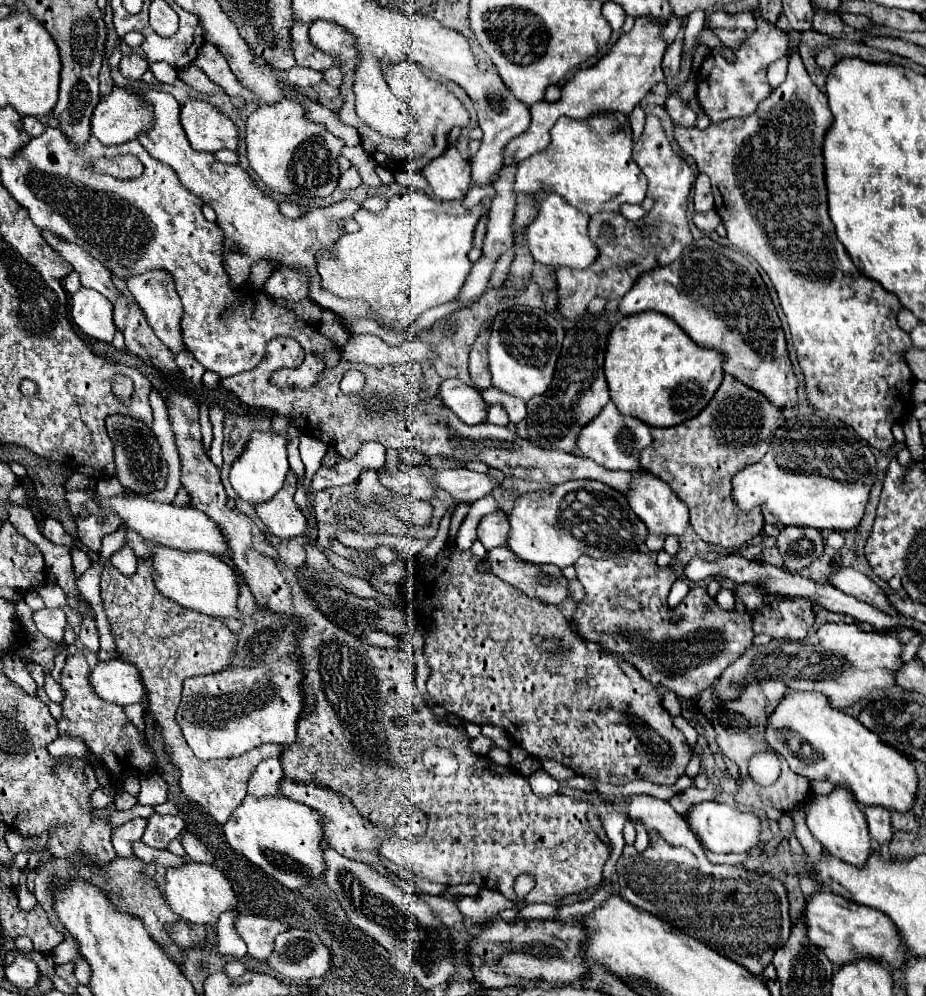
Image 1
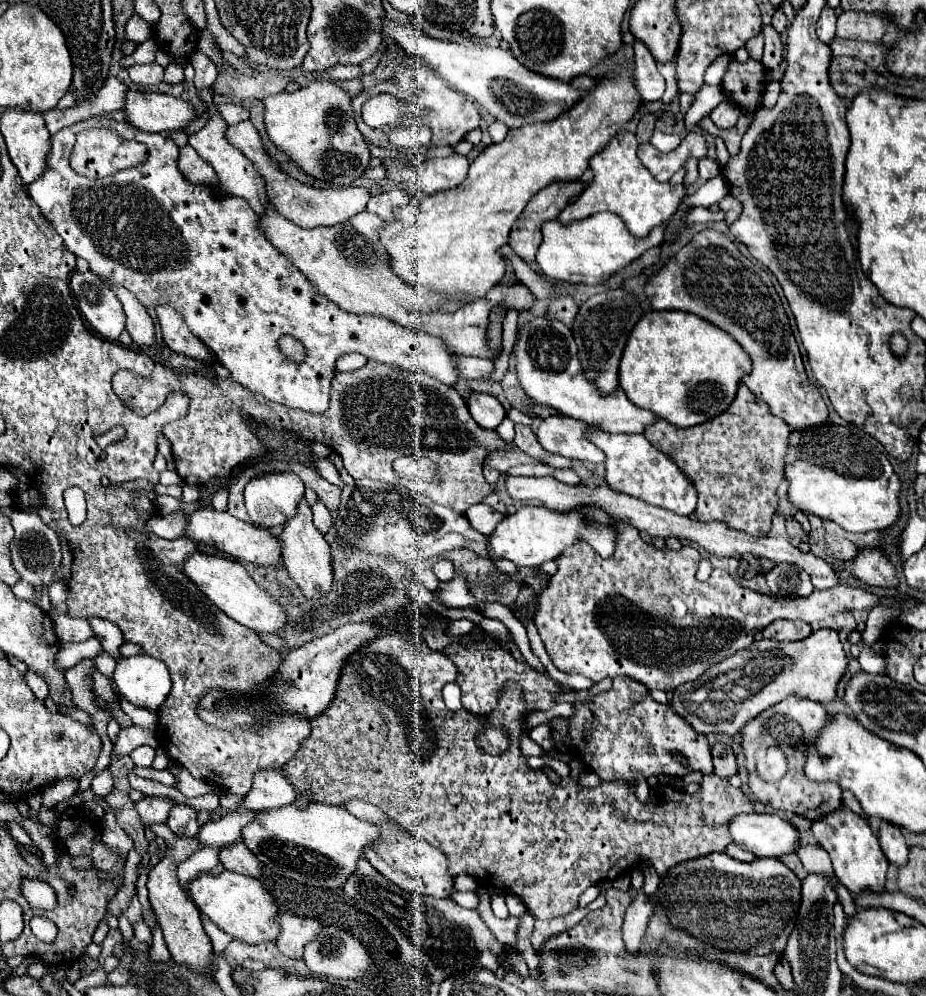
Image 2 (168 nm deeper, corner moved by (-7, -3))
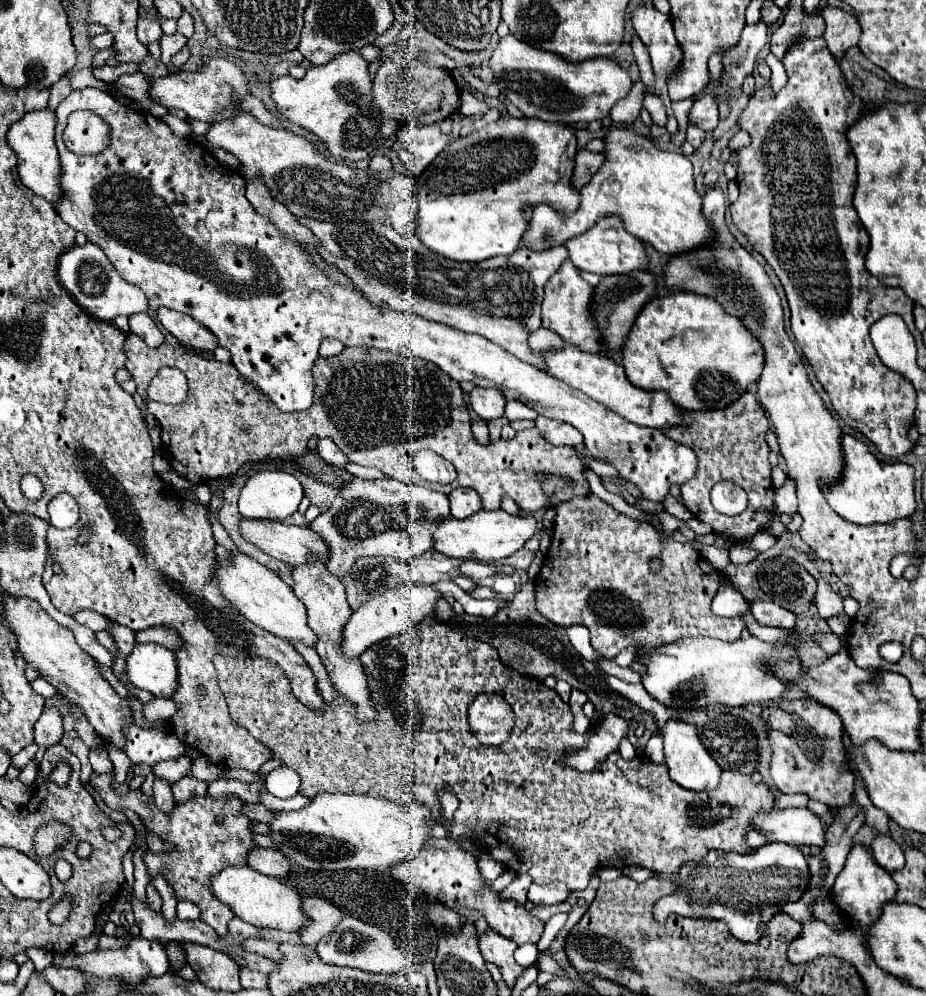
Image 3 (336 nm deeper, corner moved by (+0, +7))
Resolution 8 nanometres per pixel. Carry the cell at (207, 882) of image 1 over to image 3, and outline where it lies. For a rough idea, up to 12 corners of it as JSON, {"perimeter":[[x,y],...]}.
{"perimeter":[[226,867],[212,893],[262,929],[310,923],[290,885],[250,867]]}

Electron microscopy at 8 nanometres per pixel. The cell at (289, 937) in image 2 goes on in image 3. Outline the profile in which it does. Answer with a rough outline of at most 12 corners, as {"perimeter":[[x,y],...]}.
{"perimeter":[[306,897],[302,907],[312,923],[300,941],[314,947],[348,917],[322,897]]}

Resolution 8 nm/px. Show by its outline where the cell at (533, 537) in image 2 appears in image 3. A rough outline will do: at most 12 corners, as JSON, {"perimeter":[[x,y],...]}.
{"perimeter":[[532,515],[442,519],[432,551],[494,563],[534,533]]}

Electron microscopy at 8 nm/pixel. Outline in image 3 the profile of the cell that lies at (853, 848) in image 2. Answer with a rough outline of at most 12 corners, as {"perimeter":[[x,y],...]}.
{"perimeter":[[854,845],[830,891],[868,929],[894,901],[892,875]]}

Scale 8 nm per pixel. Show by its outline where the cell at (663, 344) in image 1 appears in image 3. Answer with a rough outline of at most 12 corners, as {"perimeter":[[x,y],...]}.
{"perimeter":[[690,291],[636,317],[622,367],[686,411],[724,409],[764,353]]}

